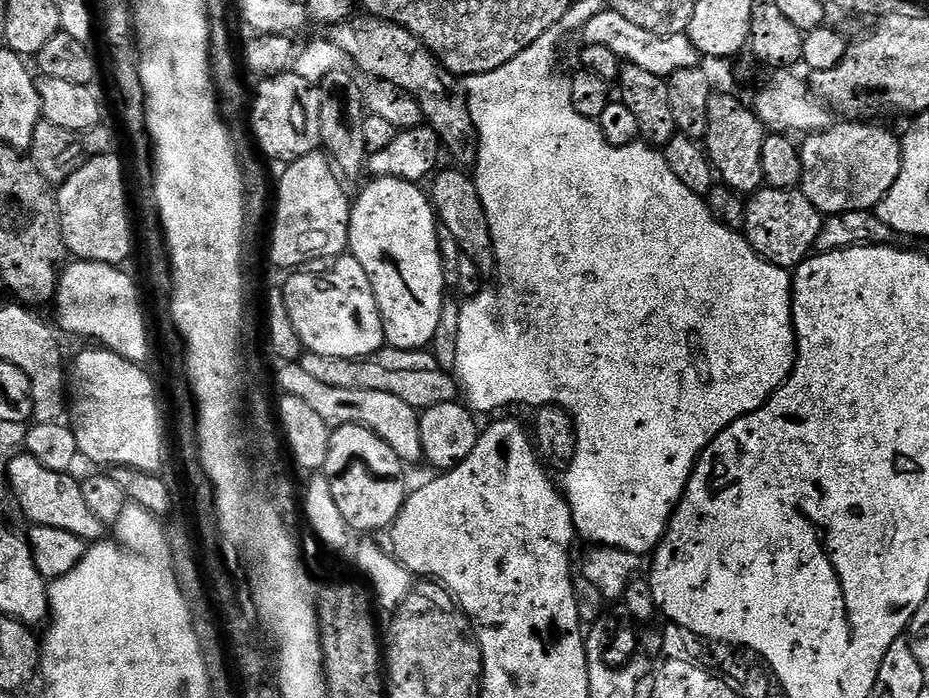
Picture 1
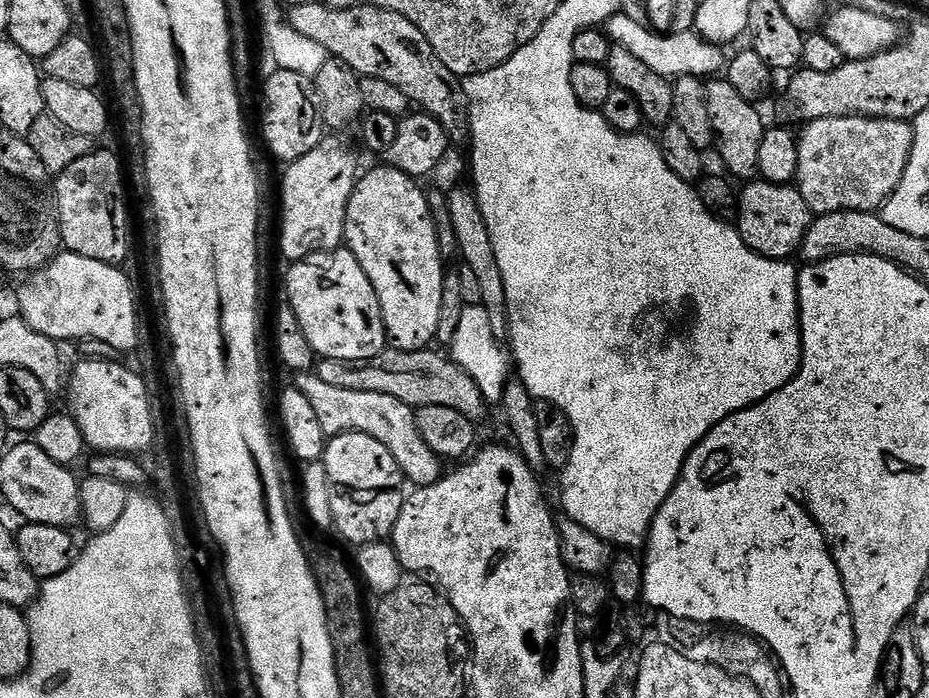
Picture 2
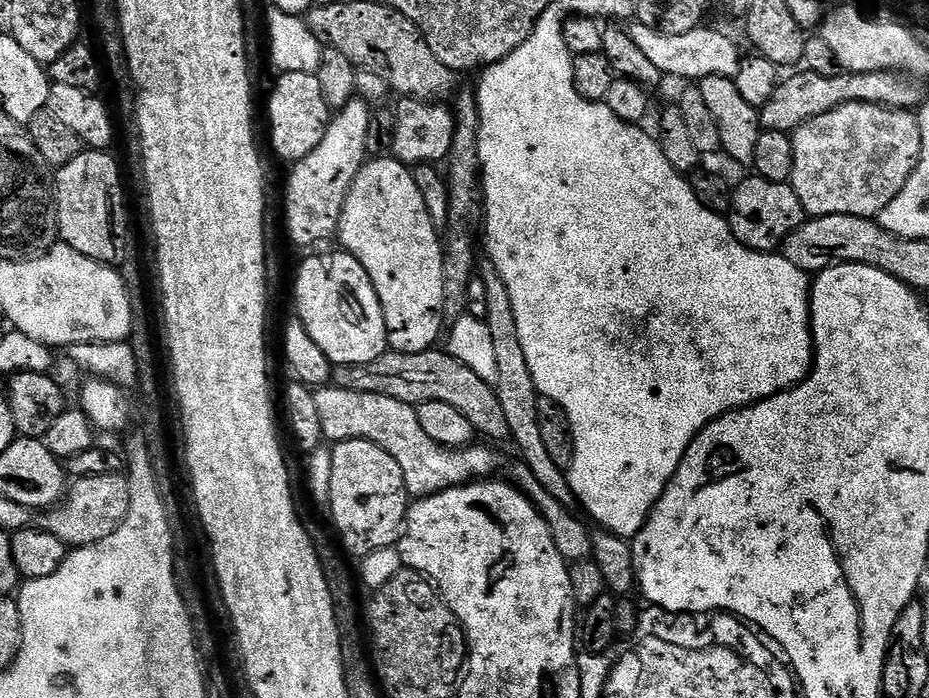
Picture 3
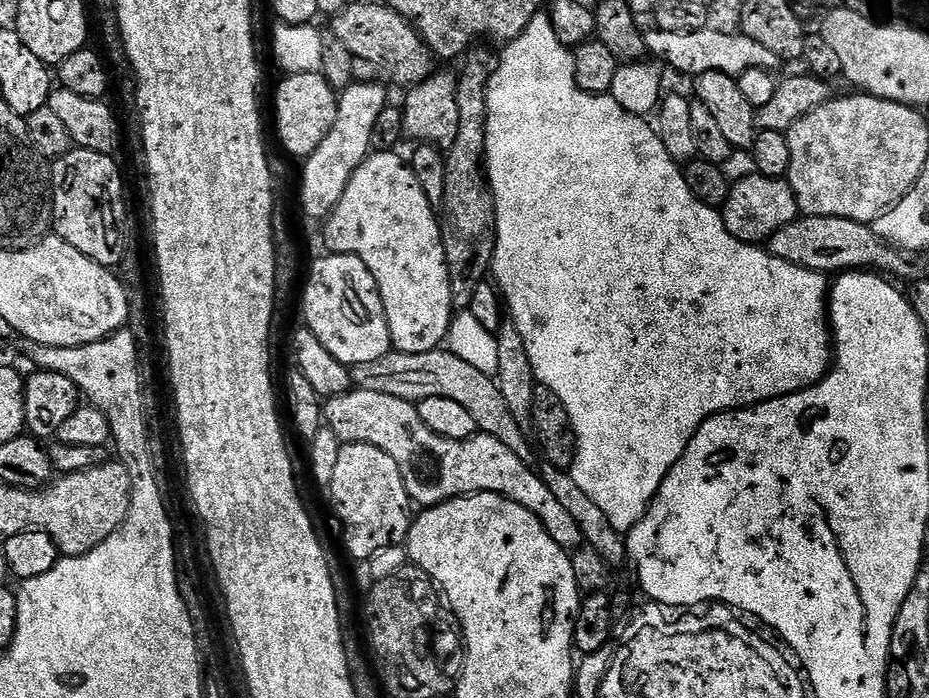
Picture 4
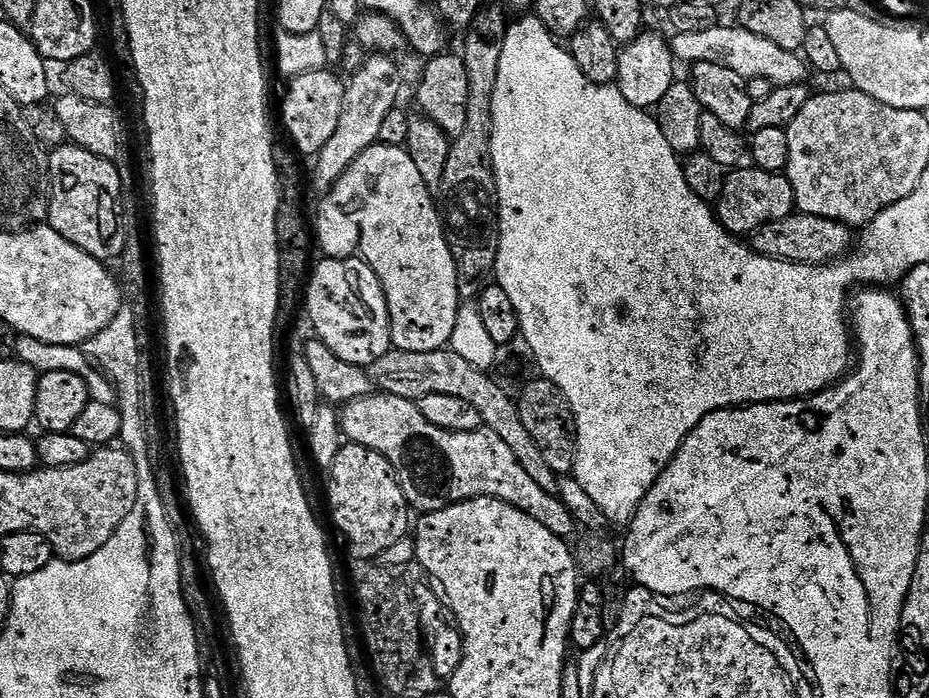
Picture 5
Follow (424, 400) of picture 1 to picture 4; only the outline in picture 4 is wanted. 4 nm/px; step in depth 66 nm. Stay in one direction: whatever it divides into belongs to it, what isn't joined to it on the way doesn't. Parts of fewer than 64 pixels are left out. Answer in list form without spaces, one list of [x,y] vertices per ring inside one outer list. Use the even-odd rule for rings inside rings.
[[[393,350],[378,358],[378,362],[355,365],[351,369],[351,374],[355,387],[378,390],[378,394],[394,394],[403,400],[415,402],[426,398],[451,398],[473,415],[477,429],[483,435],[497,438],[498,442],[509,447],[526,464],[531,465],[534,462],[533,445],[530,440],[528,442],[525,429],[503,401],[495,379],[489,373],[470,365],[470,362],[462,362],[462,358],[458,358],[450,351],[406,354]]]

